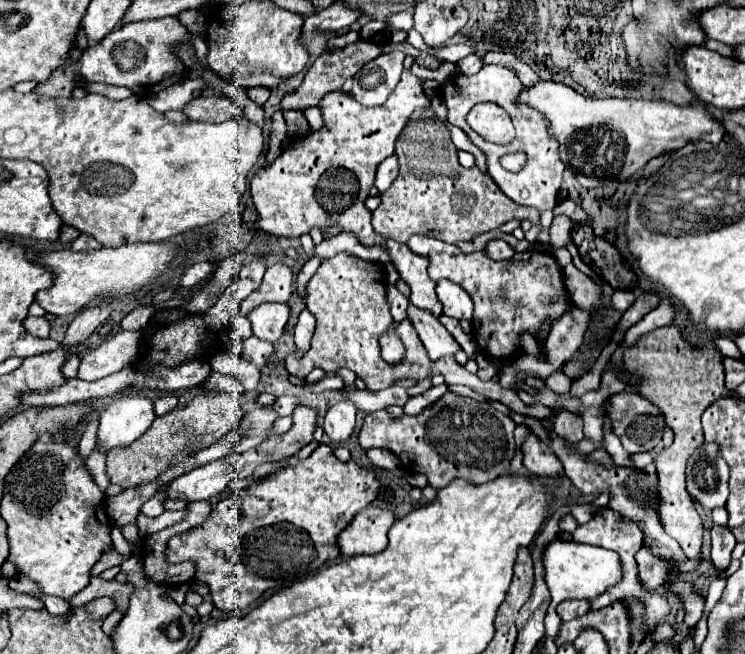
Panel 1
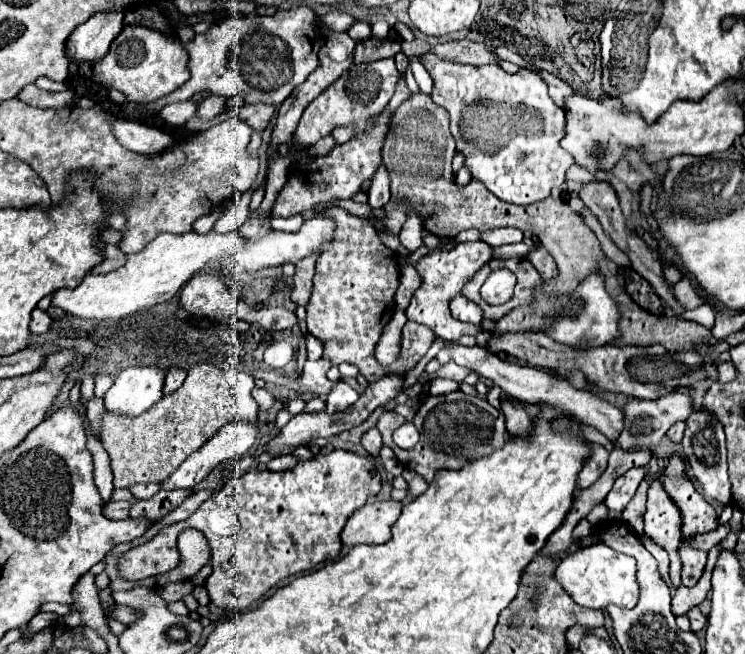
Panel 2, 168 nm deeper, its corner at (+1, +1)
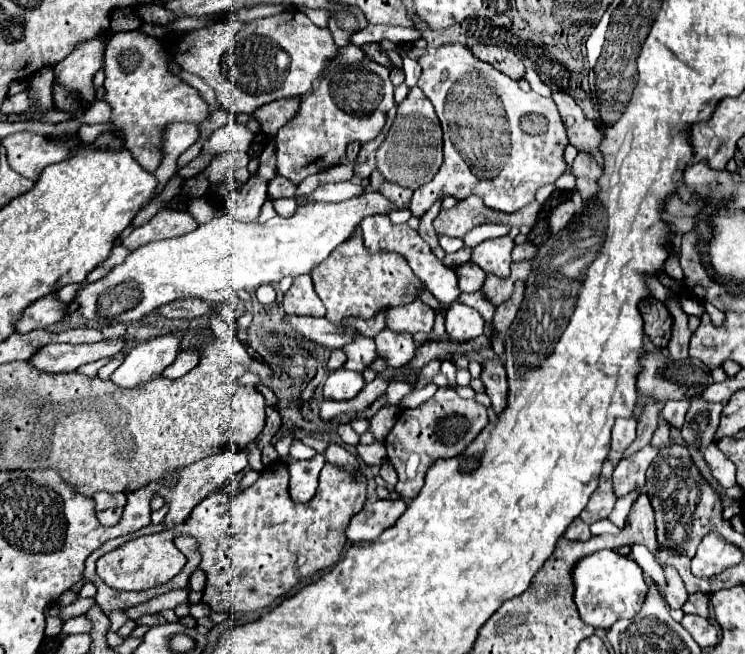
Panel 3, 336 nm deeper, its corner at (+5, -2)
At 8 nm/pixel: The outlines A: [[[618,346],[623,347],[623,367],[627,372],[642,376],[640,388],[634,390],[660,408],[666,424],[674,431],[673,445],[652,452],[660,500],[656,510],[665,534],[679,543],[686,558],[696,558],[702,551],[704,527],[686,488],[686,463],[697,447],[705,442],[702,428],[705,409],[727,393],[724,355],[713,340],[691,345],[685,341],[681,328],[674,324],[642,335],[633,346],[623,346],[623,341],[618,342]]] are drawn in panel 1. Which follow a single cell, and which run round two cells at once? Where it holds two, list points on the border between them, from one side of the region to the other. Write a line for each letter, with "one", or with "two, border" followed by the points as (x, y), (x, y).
A: one

